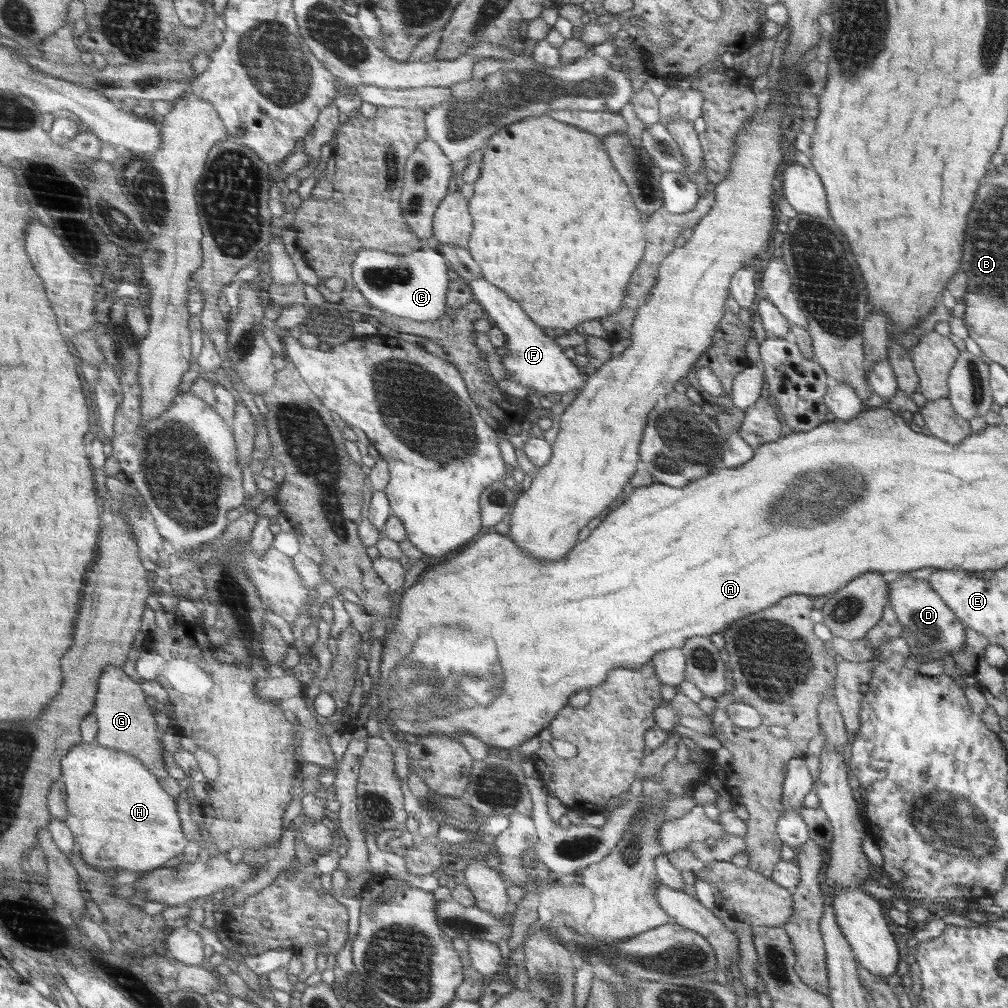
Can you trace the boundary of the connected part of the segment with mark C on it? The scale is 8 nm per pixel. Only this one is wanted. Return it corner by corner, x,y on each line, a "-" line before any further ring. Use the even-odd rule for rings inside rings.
426,246
412,253
412,269
407,265
405,256
408,254
397,255
382,250
362,249
362,254
357,253
352,264
352,279
357,291
365,295
373,308
382,312
418,321
440,319
447,309
447,288
450,281
444,256
438,249
-
399,257
406,264
401,263
-
415,264
418,264
420,270
415,270

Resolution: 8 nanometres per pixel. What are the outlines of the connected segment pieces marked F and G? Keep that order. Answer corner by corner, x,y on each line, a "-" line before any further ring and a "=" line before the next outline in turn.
486,280
466,282
472,289
474,300
483,306
486,314
490,315
490,322
505,334
508,354
503,356
502,364
507,370
506,380
518,382
522,386
532,386
535,395
542,397
554,393
564,395
570,391
576,391
574,392
576,394
580,392
585,385
586,377
582,369
563,353
563,349
555,339
545,335
542,327
524,314
524,310
512,298
508,298
500,288
492,286
=
110,665
101,678
101,686
97,697
95,715
100,721
100,734
96,742
111,749
132,754
145,762
145,765
157,774
160,779
170,776
164,762
164,744
158,734
158,720
154,716
154,708
148,704
148,693
144,691
141,680
132,680
122,667

